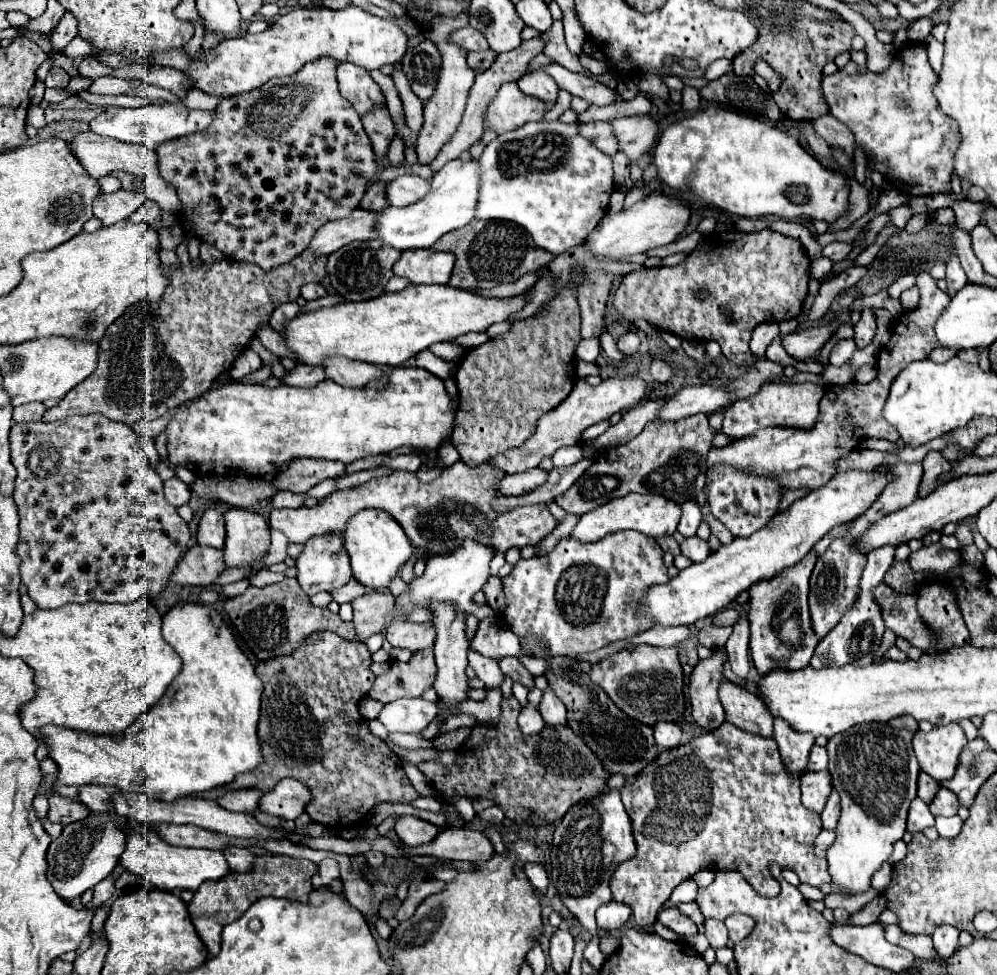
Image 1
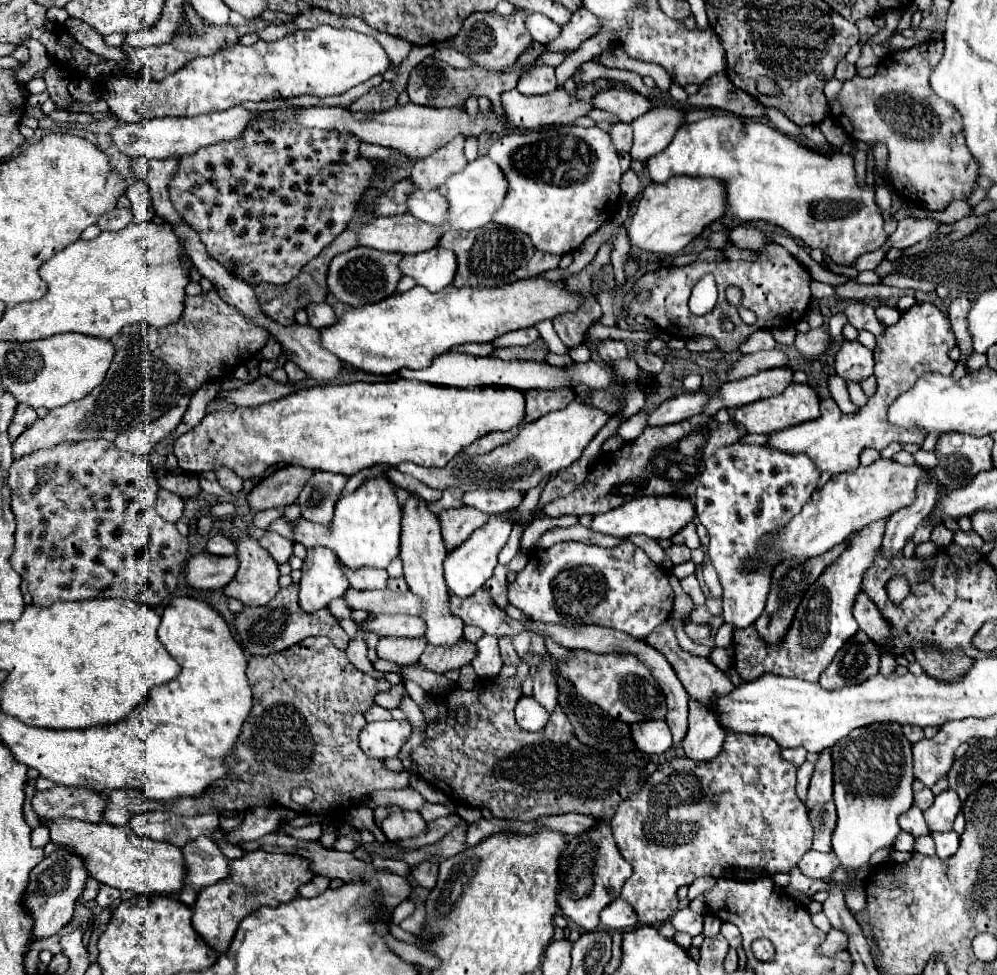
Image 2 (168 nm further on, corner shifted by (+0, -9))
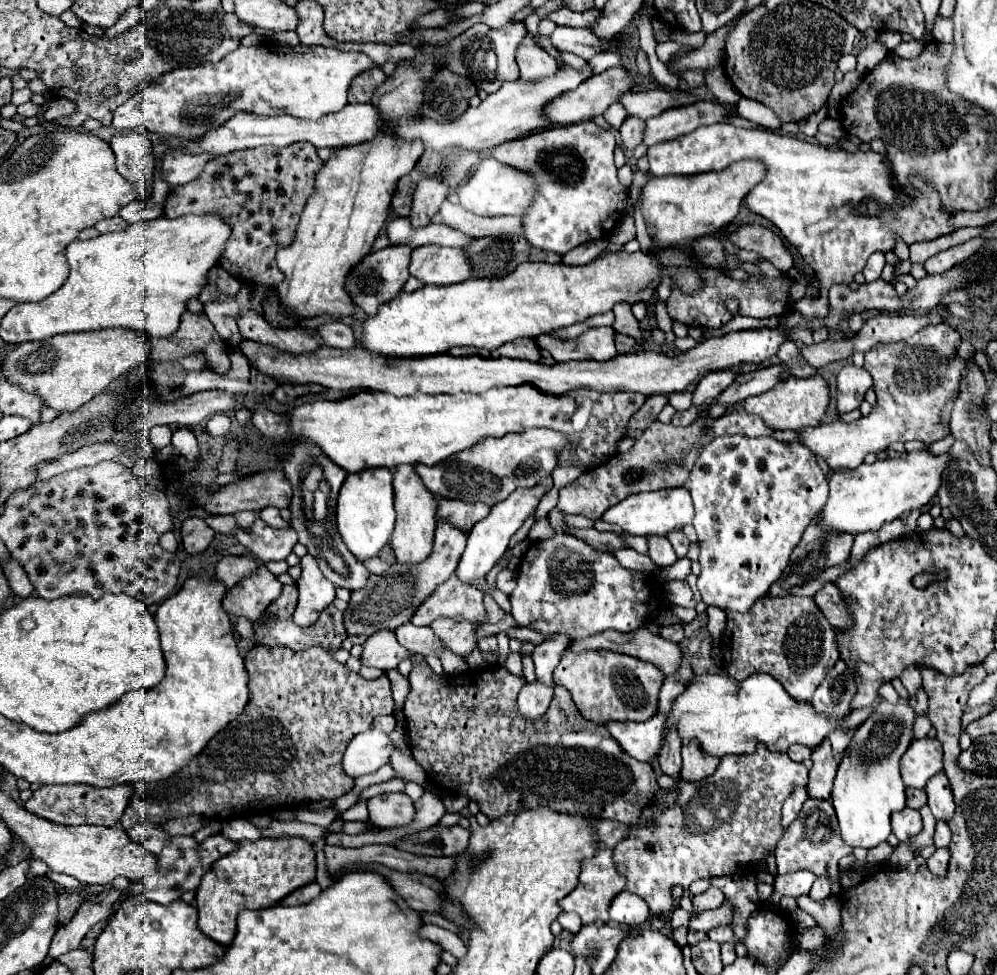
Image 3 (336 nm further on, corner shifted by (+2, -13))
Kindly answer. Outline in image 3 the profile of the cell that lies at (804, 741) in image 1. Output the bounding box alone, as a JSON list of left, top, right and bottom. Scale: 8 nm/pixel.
[788,746,812,762]

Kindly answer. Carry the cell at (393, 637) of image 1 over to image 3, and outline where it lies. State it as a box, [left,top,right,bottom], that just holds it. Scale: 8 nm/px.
[360,632,408,672]

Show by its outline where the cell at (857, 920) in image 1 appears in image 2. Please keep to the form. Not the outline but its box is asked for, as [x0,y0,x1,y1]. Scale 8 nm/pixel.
[820,928,848,954]

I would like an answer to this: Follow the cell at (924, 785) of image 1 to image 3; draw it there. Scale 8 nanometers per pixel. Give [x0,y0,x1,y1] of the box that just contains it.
[906,788,926,810]

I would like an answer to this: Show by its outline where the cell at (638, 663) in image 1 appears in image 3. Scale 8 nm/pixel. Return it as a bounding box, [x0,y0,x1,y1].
[554,648,664,724]

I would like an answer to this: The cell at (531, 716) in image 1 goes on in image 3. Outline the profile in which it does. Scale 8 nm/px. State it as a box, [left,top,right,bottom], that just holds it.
[518,680,554,720]

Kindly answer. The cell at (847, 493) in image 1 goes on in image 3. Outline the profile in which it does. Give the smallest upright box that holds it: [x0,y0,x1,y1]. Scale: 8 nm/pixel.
[820,450,950,532]

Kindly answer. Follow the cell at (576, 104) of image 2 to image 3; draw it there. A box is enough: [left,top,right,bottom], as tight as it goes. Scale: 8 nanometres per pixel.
[546,66,634,126]

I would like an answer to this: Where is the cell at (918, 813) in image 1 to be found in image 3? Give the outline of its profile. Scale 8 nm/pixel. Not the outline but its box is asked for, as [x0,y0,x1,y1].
[892,808,922,842]

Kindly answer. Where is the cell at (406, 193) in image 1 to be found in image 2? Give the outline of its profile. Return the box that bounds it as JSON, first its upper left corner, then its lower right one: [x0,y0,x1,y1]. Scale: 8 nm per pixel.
[408,190,448,224]

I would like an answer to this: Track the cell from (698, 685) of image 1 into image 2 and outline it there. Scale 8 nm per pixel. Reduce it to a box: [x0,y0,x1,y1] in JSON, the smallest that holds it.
[682,700,726,760]

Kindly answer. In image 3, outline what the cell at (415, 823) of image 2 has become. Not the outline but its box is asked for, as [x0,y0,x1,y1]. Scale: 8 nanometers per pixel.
[368,792,416,828]

